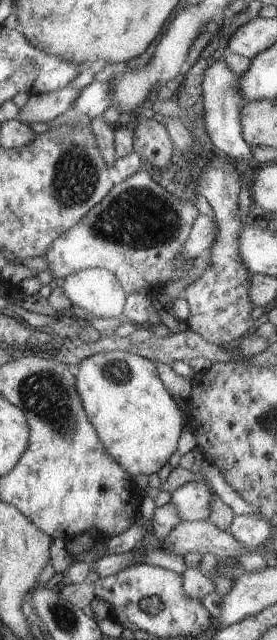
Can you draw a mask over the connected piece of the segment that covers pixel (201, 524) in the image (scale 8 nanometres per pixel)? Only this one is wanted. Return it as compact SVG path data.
M181 521L163 539L161 550L185 556L189 552L211 553L223 559L240 557L248 548L231 533L207 521Z

